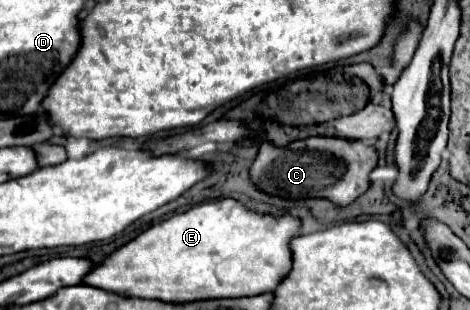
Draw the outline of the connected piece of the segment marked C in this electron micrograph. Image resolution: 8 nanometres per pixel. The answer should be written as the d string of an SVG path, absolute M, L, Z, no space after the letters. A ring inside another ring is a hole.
M307 138L307 140L297 140L291 142L283 148L275 148L271 142L263 142L259 146L259 154L255 162L251 164L249 178L251 182L261 190L271 196L281 196L281 198L325 198L331 200L335 206L347 206L355 198L359 198L367 188L369 188L369 172L377 164L377 152L373 146L359 142L359 140L343 140L343 138Z

